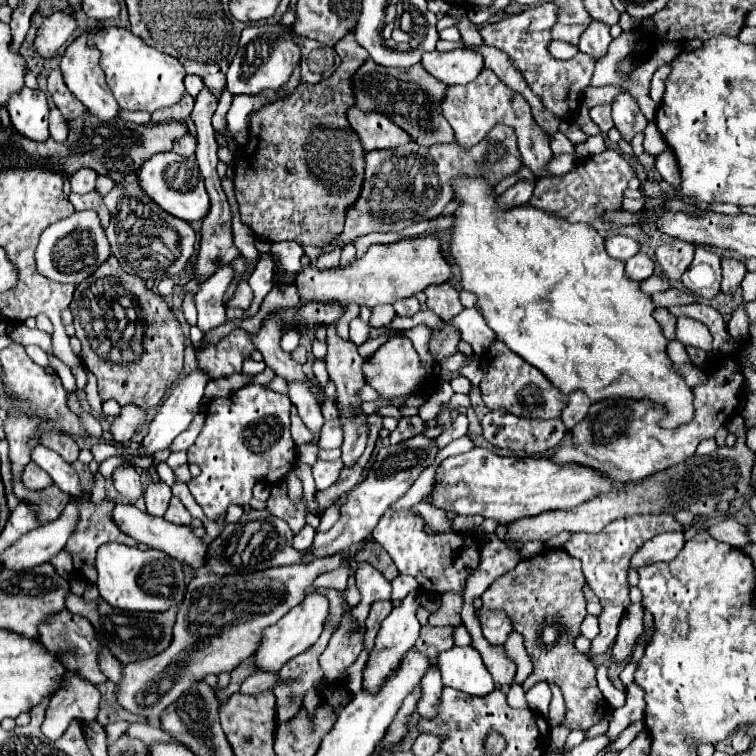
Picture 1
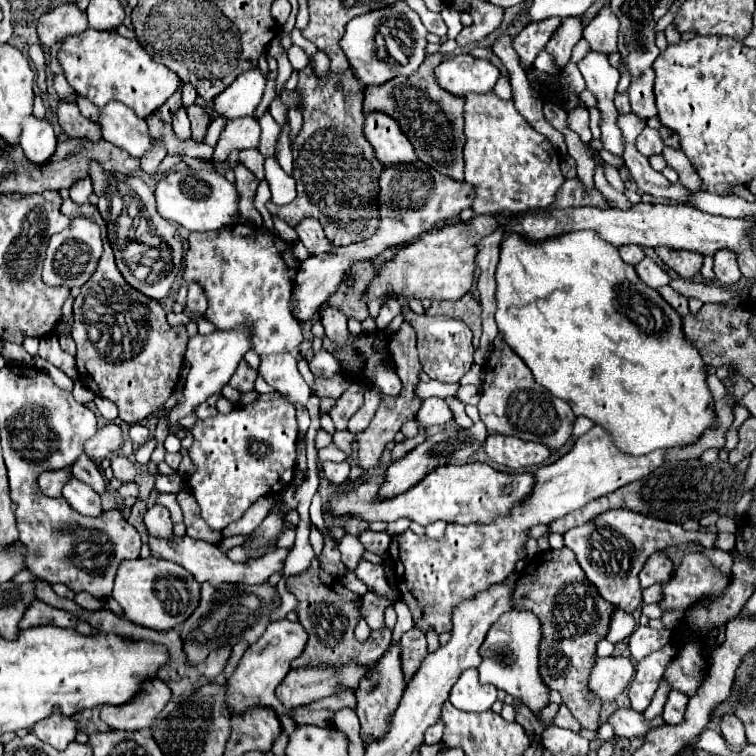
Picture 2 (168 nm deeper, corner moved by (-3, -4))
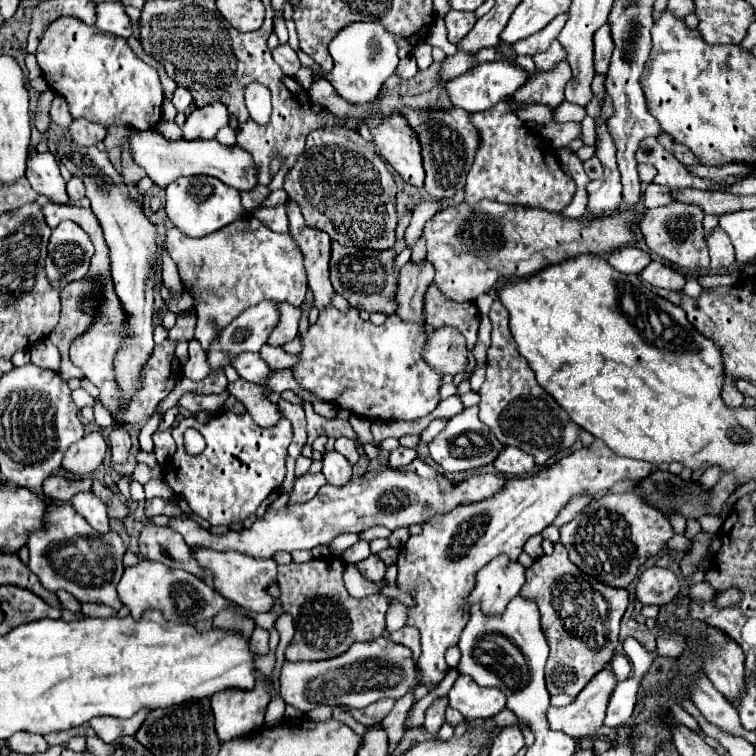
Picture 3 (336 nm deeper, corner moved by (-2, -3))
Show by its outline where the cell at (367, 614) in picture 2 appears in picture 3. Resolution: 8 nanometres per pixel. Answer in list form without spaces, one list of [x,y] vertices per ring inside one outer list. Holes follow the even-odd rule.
[[[391,599],[389,611],[387,611],[385,616],[386,628],[389,631],[397,631],[405,625],[405,619],[407,619],[407,613],[405,613],[403,603],[397,601],[397,599]]]

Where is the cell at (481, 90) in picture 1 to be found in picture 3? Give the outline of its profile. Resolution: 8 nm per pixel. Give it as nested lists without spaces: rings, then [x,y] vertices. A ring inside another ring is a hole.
[[[499,103],[497,107],[491,107],[491,111],[469,115],[469,119],[477,127],[481,143],[471,171],[467,173],[465,203],[475,205],[477,201],[491,199],[507,205],[541,207],[547,211],[563,211],[571,203],[575,181],[563,173],[561,161],[557,159],[557,153],[553,153],[549,141],[525,127],[509,105]]]

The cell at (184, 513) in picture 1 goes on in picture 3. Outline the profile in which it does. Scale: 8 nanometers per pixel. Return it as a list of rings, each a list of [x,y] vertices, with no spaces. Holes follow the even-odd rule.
[[[153,479],[145,485],[145,495],[147,499],[153,499],[153,497],[163,497],[163,499],[175,499],[175,493],[169,489],[169,485],[161,479]]]

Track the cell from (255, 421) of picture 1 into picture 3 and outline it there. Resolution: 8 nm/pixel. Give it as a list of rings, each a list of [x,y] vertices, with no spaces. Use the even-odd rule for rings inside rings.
[[[219,411],[203,425],[193,417],[187,417],[171,433],[177,451],[171,457],[171,465],[165,469],[165,481],[177,495],[183,495],[191,511],[209,525],[243,523],[273,491],[281,487],[285,479],[287,447],[293,439],[291,421],[287,417],[283,417],[277,427],[265,429],[257,427],[247,413],[237,415],[231,411]],[[189,427],[197,429],[207,441],[205,451],[199,455],[189,455],[185,451],[183,433]]]

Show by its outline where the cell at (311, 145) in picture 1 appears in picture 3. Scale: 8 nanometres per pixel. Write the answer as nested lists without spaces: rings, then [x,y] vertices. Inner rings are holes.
[[[321,127],[307,135],[305,151],[297,157],[293,169],[289,169],[285,179],[285,191],[301,207],[301,213],[309,227],[325,231],[333,241],[345,247],[365,247],[365,249],[391,249],[395,245],[395,181],[385,161],[377,155],[375,145],[365,141],[359,131],[345,131],[345,127]]]

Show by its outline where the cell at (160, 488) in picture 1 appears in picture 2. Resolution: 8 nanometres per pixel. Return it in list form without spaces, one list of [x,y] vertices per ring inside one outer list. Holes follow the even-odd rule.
[[[150,506],[144,514],[144,524],[150,536],[154,538],[172,538],[172,520],[170,512],[164,506]]]

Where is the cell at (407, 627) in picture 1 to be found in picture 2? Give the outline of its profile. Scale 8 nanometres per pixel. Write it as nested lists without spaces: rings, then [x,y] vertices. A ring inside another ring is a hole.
[[[398,644],[390,646],[390,650],[378,660],[376,668],[362,680],[358,692],[356,692],[356,714],[360,718],[360,738],[364,744],[372,744],[376,740],[382,740],[390,728],[390,718],[394,714],[394,708],[398,708],[398,700],[402,698],[404,688],[404,676],[400,668],[400,656],[398,656]]]

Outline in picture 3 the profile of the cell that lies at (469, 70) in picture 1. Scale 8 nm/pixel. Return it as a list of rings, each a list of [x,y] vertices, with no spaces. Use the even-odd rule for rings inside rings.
[[[493,61],[493,63],[479,63],[473,69],[465,71],[463,75],[449,79],[445,83],[445,91],[455,107],[463,107],[467,113],[475,113],[475,111],[485,111],[493,107],[497,101],[503,101],[505,97],[513,95],[525,81],[527,77],[515,67],[511,67],[509,63]]]

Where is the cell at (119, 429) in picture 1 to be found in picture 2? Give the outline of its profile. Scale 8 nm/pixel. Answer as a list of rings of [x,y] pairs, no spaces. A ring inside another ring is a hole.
[[[108,422],[106,426],[102,426],[90,440],[86,440],[84,444],[84,454],[90,460],[104,460],[110,458],[114,452],[120,450],[124,438],[122,438],[122,430],[118,424]]]

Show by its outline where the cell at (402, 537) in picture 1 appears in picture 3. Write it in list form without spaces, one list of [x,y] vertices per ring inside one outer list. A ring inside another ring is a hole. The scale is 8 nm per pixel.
[[[595,439],[589,447],[575,449],[571,455],[529,477],[507,479],[503,491],[493,499],[461,505],[451,513],[437,515],[423,523],[423,531],[409,537],[405,547],[399,549],[397,559],[397,587],[415,599],[415,605],[407,609],[407,625],[421,633],[423,651],[417,665],[423,671],[423,683],[429,685],[443,679],[447,669],[443,659],[445,649],[457,645],[465,627],[465,615],[461,615],[459,607],[475,583],[475,573],[483,565],[497,555],[507,555],[517,561],[523,553],[525,541],[551,525],[573,497],[599,495],[619,481],[639,481],[649,473],[649,463],[617,457],[609,447],[605,447],[605,443],[601,443],[601,439]]]

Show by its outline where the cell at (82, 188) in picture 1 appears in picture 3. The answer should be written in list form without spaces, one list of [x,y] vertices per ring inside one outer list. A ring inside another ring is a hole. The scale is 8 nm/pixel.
[[[71,177],[71,181],[67,183],[67,195],[71,205],[77,205],[85,197],[85,185],[79,177]]]

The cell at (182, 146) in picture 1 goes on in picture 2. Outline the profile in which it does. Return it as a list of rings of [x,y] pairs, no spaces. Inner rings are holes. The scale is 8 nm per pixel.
[[[180,108],[180,110],[174,112],[172,126],[174,126],[174,134],[180,140],[188,140],[190,138],[190,122],[188,122],[188,116],[186,116],[186,110],[184,108]]]

